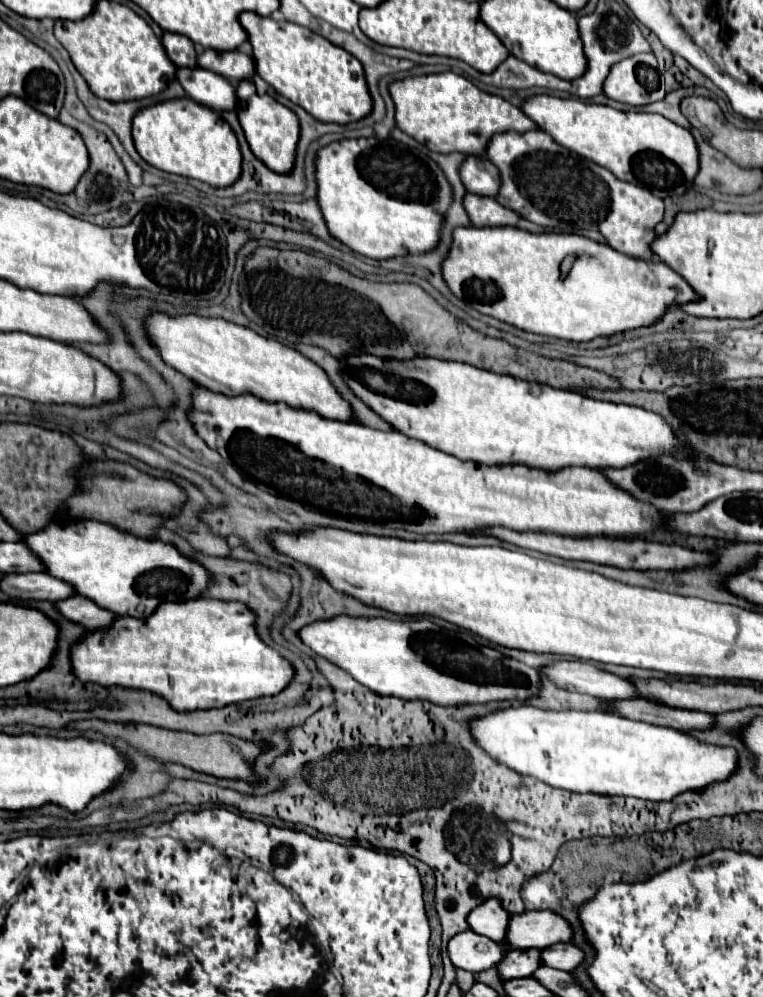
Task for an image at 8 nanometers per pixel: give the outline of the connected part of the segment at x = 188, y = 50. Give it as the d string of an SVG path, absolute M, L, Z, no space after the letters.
M165 33L163 35L163 45L165 51L169 55L169 59L177 65L177 67L197 67L197 49L193 45L191 39L187 39L185 35L177 35L177 33Z

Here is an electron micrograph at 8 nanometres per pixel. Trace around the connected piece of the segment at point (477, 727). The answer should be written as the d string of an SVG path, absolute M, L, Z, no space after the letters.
M521 705L521 707L509 707L503 711L495 711L491 715L479 717L471 721L471 735L475 737L477 745L481 749L485 749L487 753L491 753L491 757L495 757L497 761L503 761L507 767L515 769L517 773L523 775L531 775L537 777L541 781L545 781L551 787L561 787L567 791L575 791L575 793L599 793L599 795L623 795L623 797L637 797L637 799L645 799L645 801L671 801L673 797L685 793L685 791L703 791L705 787L713 785L713 783L721 783L727 781L735 771L737 771L737 761L739 755L733 747L721 747L721 745L711 745L707 741L701 741L689 733L671 729L671 727L659 727L659 725L649 725L643 721L633 721L621 715L613 715L613 713L585 713L585 711L543 711L531 705Z

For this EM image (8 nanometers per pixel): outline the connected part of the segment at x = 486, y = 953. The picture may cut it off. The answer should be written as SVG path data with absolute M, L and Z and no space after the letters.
M463 931L457 933L451 941L449 941L449 959L457 969L465 969L471 973L479 973L479 971L487 971L493 965L497 965L497 961L501 961L501 947L487 939L487 937L479 937L477 933L471 931Z

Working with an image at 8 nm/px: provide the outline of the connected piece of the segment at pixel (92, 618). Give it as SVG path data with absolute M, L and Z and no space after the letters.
M75 595L75 597L69 597L67 601L59 601L57 609L67 619L83 625L89 631L107 629L115 621L115 613L111 613L107 609L101 609L99 605L95 605L95 601L91 601L85 595Z

